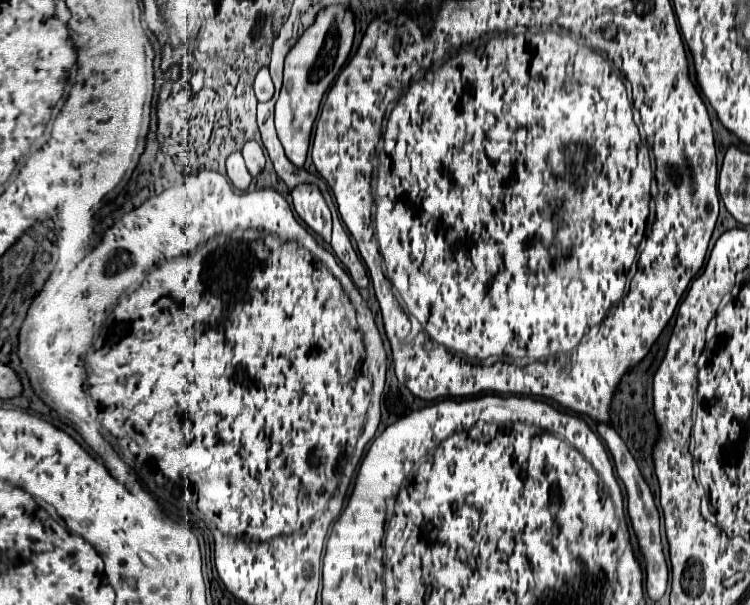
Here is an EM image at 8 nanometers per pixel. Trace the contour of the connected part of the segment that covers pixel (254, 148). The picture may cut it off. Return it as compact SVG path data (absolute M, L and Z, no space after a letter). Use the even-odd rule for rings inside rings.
M252 140L246 142L242 148L242 156L244 156L248 172L252 176L256 176L264 168L264 152L262 152L262 146L258 142L252 142Z

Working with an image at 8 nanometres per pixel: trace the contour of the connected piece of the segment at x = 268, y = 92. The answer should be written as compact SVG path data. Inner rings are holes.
M260 68L260 72L256 74L256 80L254 80L254 94L258 98L258 102L268 102L272 96L274 96L275 88L270 80L270 74L268 74L268 68Z

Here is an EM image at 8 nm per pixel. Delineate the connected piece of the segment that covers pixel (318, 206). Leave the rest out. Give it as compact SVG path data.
M298 184L292 188L292 200L294 200L294 210L298 216L316 232L320 234L326 242L330 242L332 234L332 218L330 210L326 206L326 200L322 192L318 190L316 184Z

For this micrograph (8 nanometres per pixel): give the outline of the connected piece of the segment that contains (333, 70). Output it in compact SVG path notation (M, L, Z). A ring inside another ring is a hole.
M330 6L318 14L314 26L294 44L288 52L283 69L283 84L276 102L274 118L276 132L286 150L286 156L294 166L302 168L310 148L312 126L320 110L320 102L348 60L350 48L354 42L354 18L346 6Z

